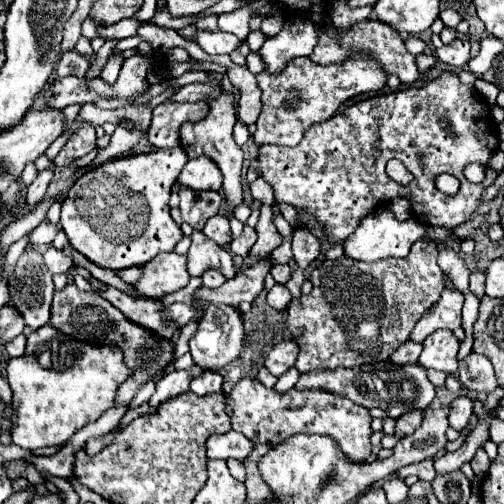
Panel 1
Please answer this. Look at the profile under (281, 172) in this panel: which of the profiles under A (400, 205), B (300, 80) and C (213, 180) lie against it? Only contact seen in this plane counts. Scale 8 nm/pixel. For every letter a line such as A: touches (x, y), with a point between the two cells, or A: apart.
A: touches (404, 198)
B: touches (302, 137)
C: apart

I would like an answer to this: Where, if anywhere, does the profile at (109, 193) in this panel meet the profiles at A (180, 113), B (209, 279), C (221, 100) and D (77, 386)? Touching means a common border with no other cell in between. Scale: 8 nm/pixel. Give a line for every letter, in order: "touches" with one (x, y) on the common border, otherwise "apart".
A: touches (167, 147)
B: apart
C: touches (184, 151)
D: apart

